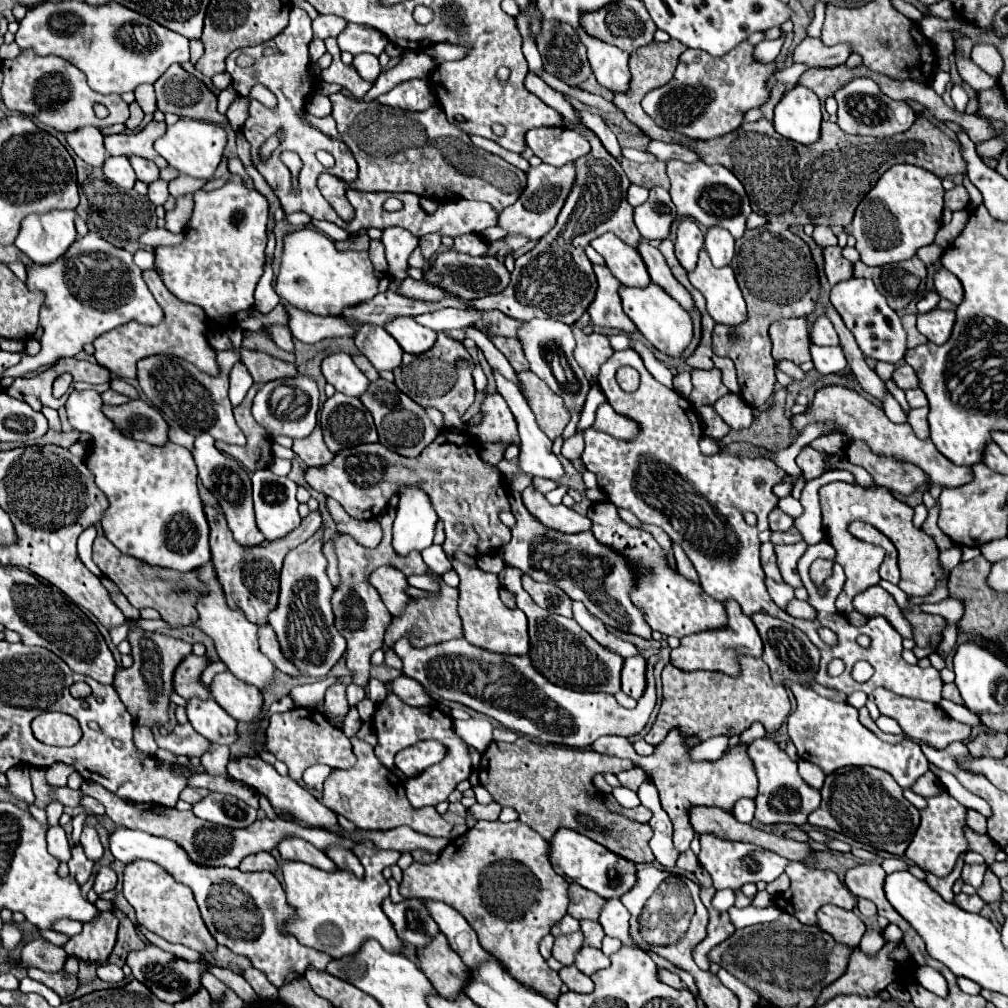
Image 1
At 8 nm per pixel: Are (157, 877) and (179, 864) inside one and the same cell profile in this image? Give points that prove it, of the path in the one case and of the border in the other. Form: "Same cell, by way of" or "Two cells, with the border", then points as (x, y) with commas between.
Two cells, with the border (126, 864), (142, 859), (154, 861), (157, 865), (164, 867), (165, 871), (168, 871), (179, 883), (184, 883), (187, 887), (191, 888), (202, 915)

